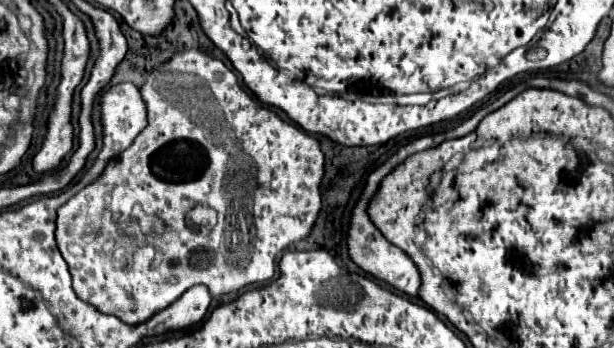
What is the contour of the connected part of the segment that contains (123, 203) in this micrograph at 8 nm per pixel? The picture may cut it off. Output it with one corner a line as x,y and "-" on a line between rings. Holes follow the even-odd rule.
199,50
179,52
169,62
155,68
149,74
147,82
143,84
141,96
145,98
145,104
147,104
149,126
135,138
133,146
129,146
129,150
125,150
125,154
121,154
117,160
113,160
113,164
109,164
105,168
105,172
97,178
97,182
93,182
91,186
81,190
77,196
73,196
67,204
63,204
59,208
55,230
57,248
59,248
61,256
65,258
67,266
69,266
69,272
71,272
71,278
73,278
73,290
75,290
77,298
95,306
103,314
117,316
119,320
123,320
127,324
139,324
139,322
149,320
155,312
167,308
185,290
189,290
195,284
205,284
211,290
213,296
223,296
223,294
241,290
249,284
269,282
275,274
275,258
279,256
279,252
283,252
289,244
309,236
309,232
311,232
311,228
317,220
317,214
321,210
319,184
321,184
321,178
323,178
323,164
325,164
319,142
311,134
303,132
297,126
289,126
275,112
263,110
239,86
235,74
223,62
203,54
-
197,202
203,202
203,204
207,204
207,206
211,206
219,212
219,222
211,230
211,234
207,234
207,236
197,236
195,232
191,232
185,226
185,216
-
145,224
153,224
153,230
155,230
155,226
163,226
167,230
163,230
161,234
145,234

